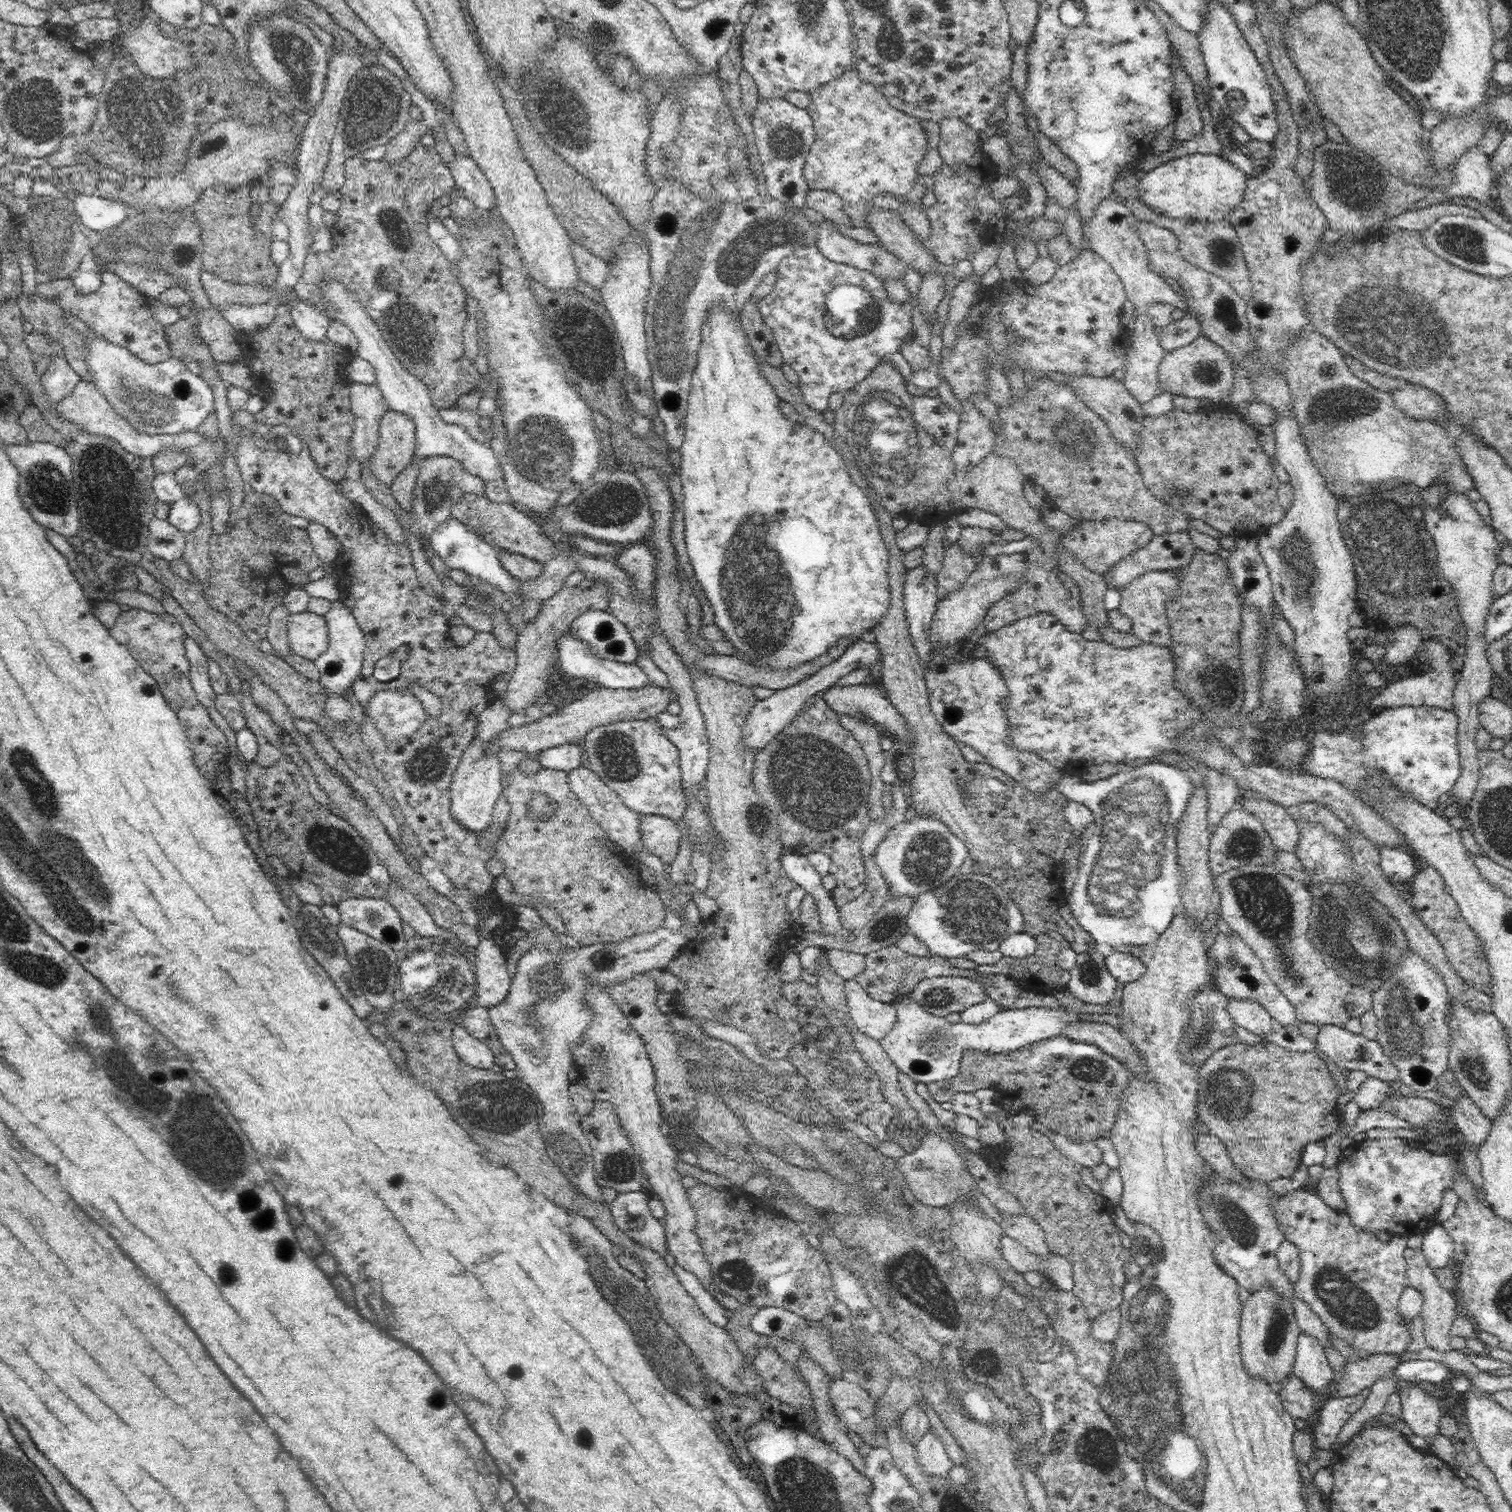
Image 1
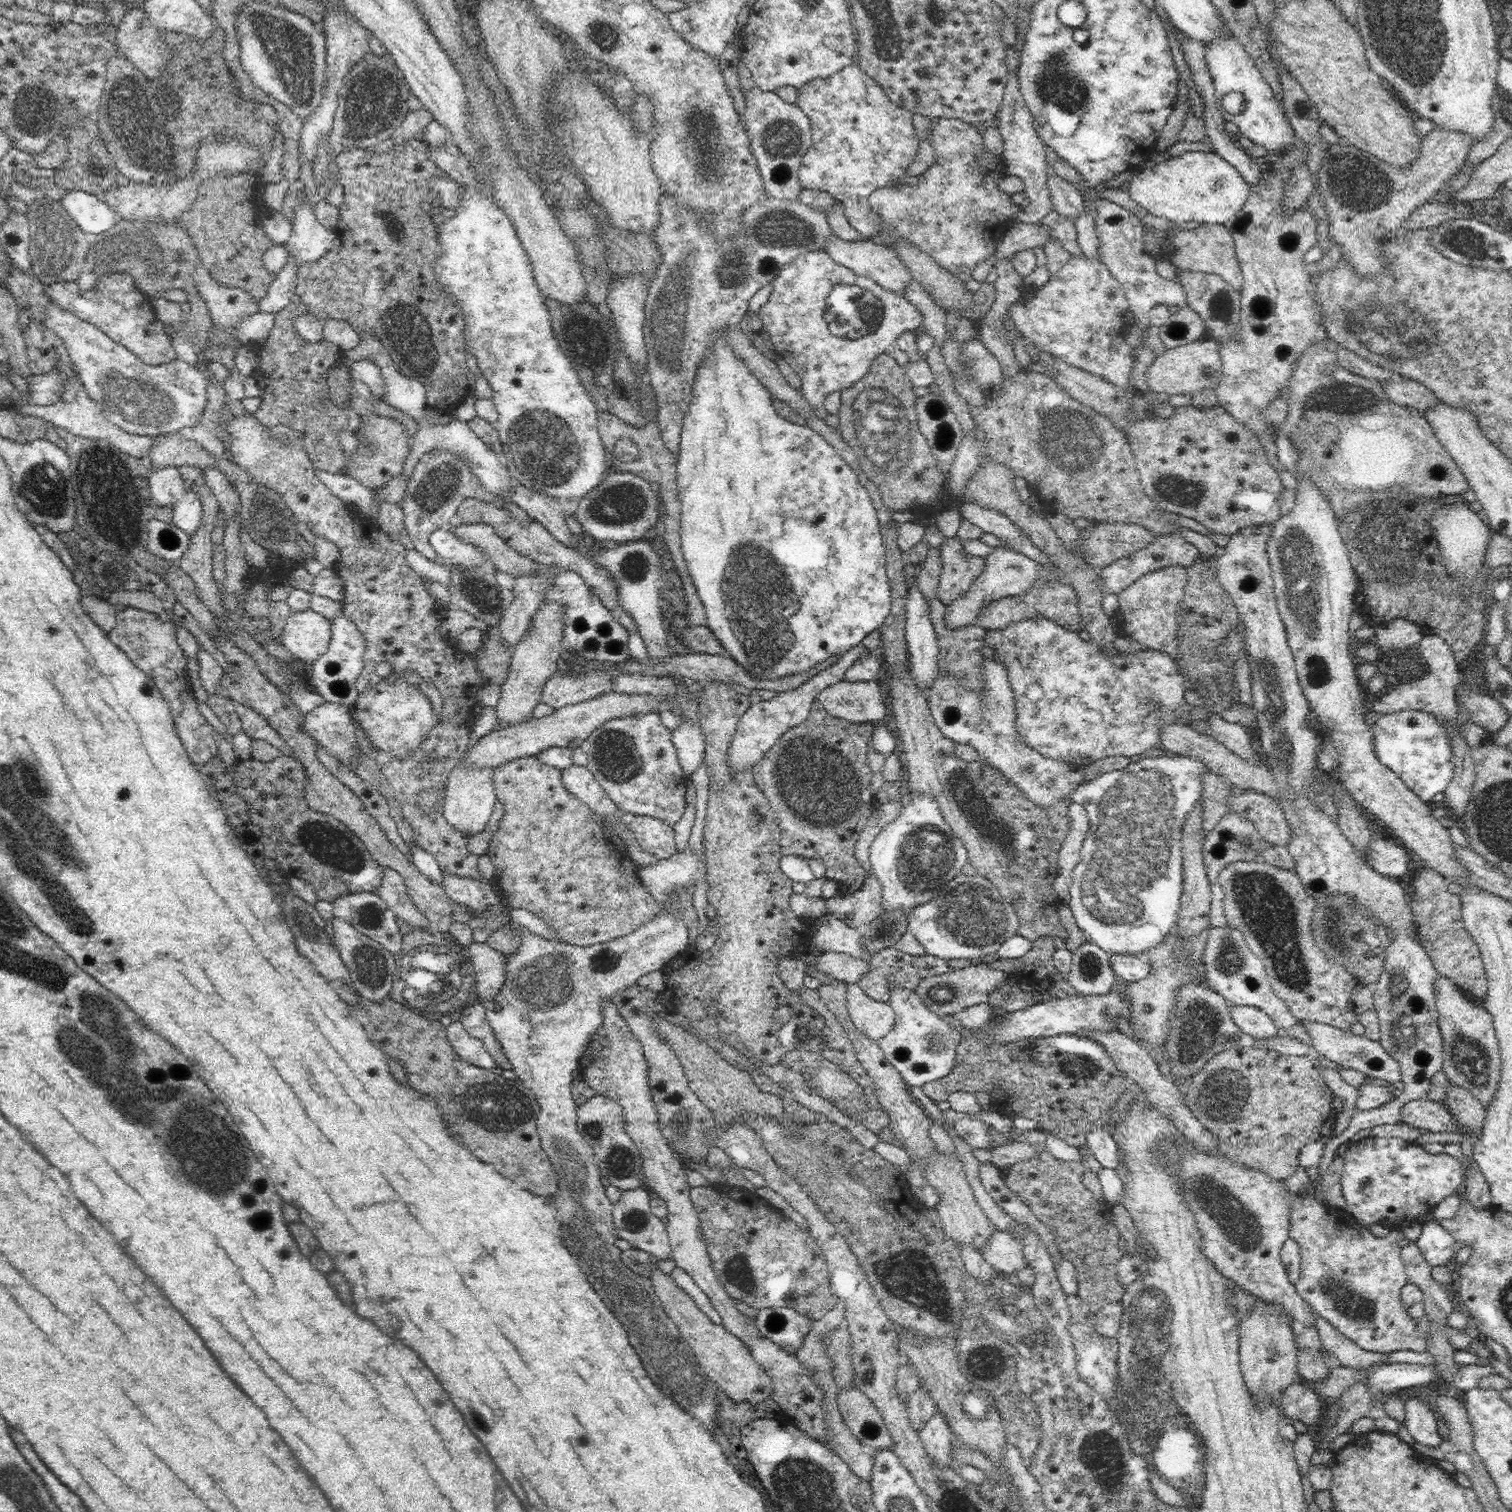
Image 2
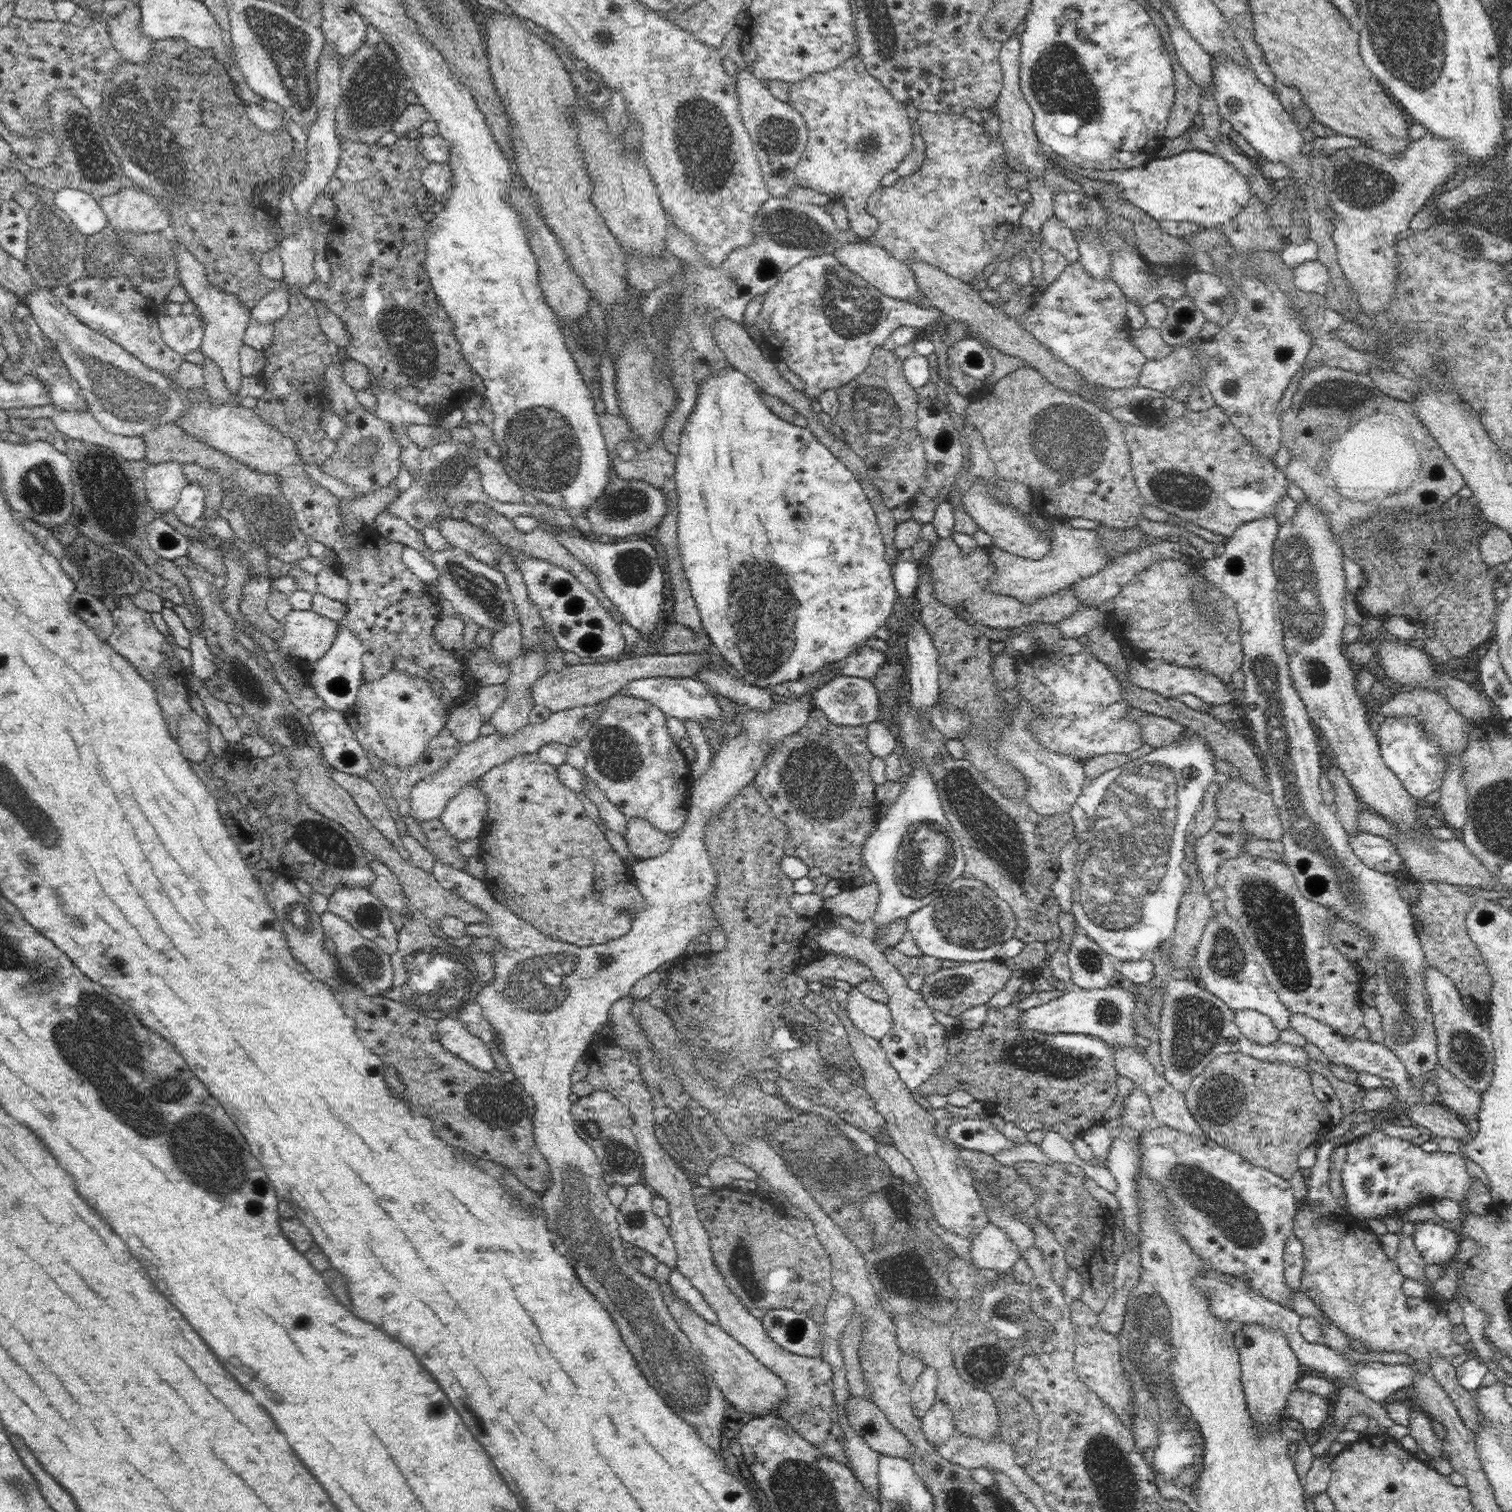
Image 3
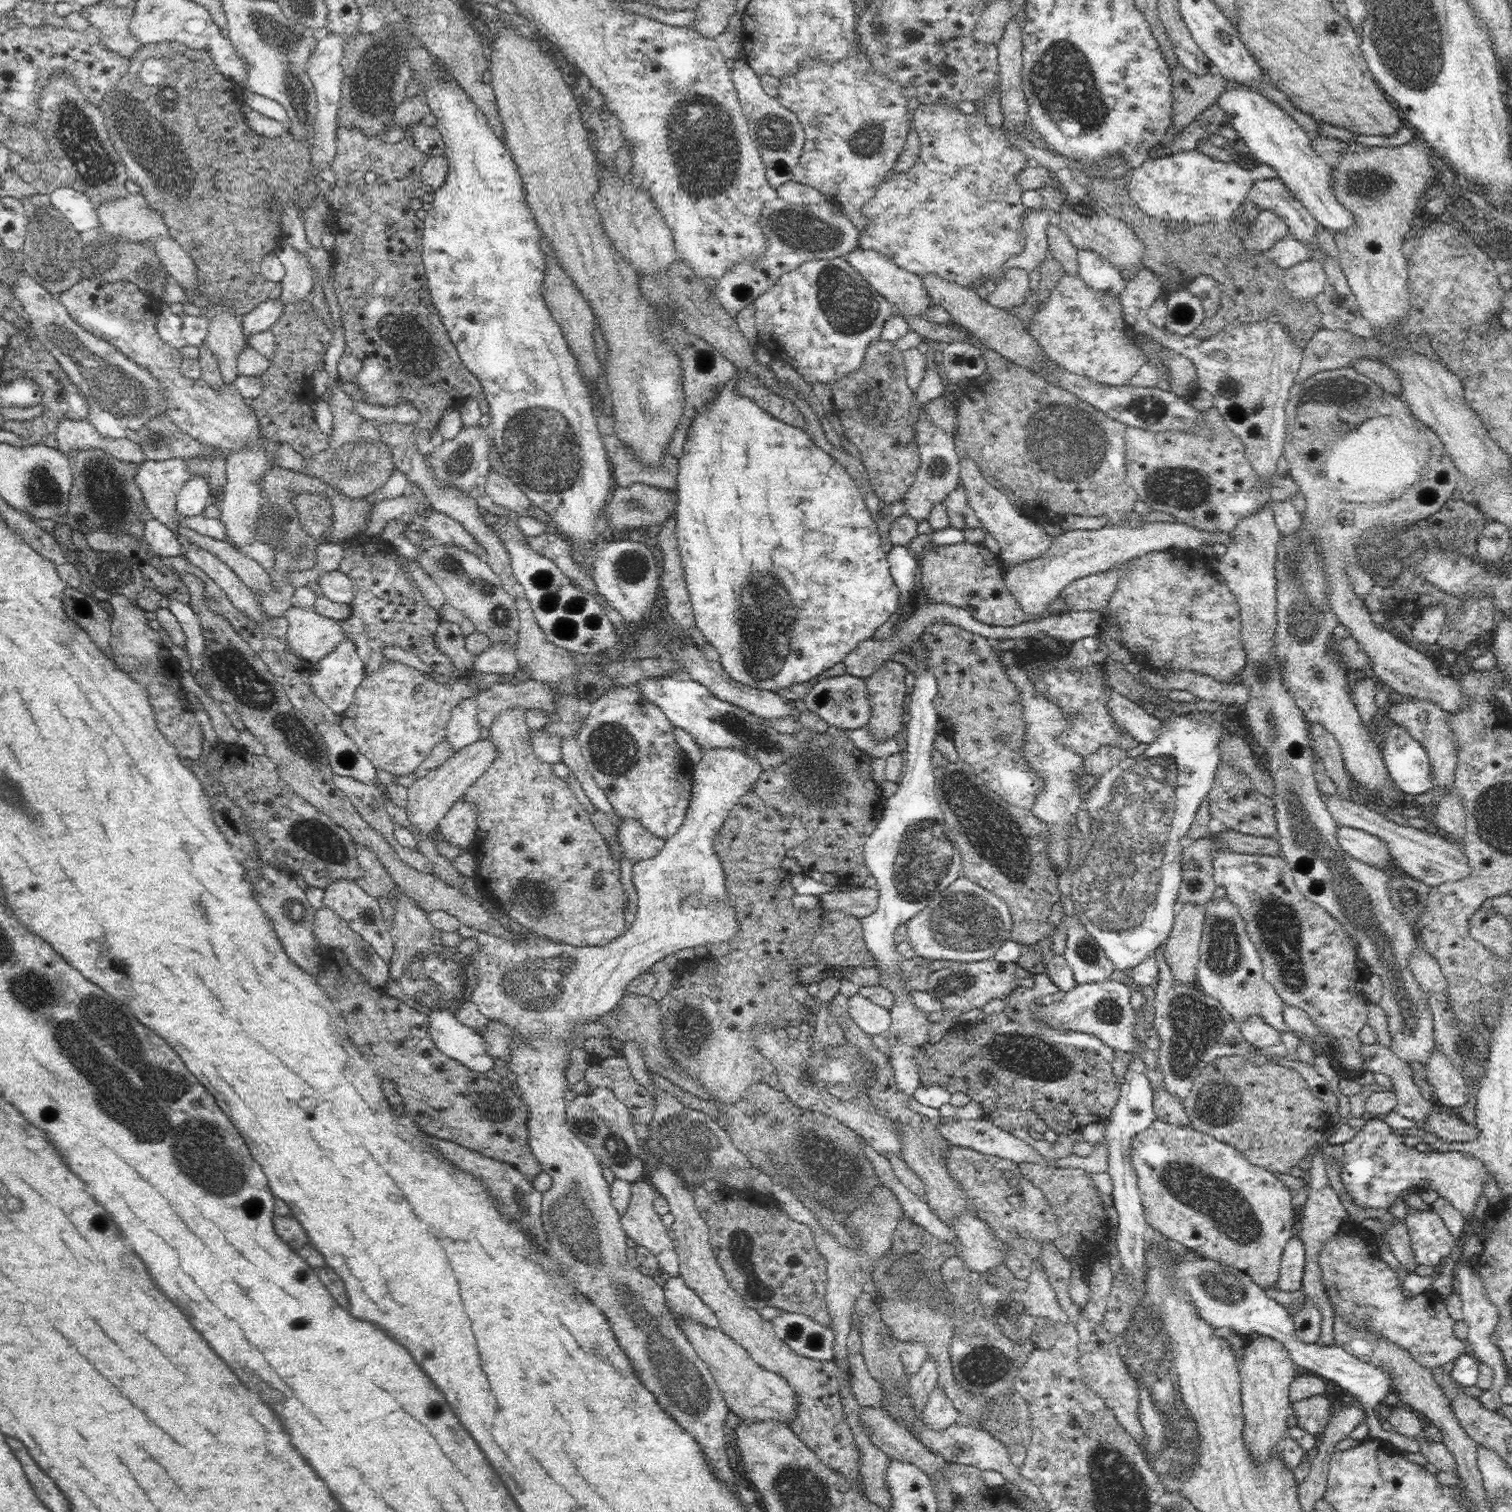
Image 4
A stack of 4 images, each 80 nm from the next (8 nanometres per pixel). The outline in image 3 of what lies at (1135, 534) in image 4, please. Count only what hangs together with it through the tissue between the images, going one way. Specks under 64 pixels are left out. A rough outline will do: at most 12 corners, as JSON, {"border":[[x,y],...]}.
{"border":[[1053,526],[1040,560],[990,546],[991,592],[1033,604],[1118,558],[1096,530]]}

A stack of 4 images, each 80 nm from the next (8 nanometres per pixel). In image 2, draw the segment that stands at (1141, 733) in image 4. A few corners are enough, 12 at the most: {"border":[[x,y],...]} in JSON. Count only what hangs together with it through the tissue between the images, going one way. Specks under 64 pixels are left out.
{"border":[[1170,723],[1159,746],[1200,760],[1227,786],[1277,798],[1272,771],[1190,724]]}

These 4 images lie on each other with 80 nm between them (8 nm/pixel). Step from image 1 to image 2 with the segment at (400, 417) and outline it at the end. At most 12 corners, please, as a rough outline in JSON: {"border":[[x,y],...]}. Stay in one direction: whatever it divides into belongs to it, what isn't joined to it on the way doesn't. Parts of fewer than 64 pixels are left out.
{"border":[[376,413],[342,474],[375,492],[403,472],[412,439]]}

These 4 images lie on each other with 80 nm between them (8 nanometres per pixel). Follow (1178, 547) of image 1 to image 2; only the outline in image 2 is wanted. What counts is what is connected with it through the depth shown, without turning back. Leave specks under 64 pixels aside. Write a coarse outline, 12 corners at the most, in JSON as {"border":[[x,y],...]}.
{"border":[[1181,534],[1146,548],[1098,570],[1104,594],[1117,594],[1143,574],[1188,568],[1199,551]]}

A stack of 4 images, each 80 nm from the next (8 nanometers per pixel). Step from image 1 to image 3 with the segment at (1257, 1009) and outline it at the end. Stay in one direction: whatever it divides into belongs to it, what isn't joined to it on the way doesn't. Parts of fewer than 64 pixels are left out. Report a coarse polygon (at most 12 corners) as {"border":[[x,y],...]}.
{"border":[[1245,1009],[1233,1022],[1245,1038],[1266,1045],[1279,1040],[1269,1017]]}

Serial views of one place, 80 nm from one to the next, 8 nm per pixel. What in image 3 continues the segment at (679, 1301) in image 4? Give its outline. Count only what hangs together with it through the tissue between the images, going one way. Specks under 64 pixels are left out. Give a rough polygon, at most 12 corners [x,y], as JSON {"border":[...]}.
{"border":[[677,1268],[668,1283],[673,1294],[710,1323],[718,1315]]}

